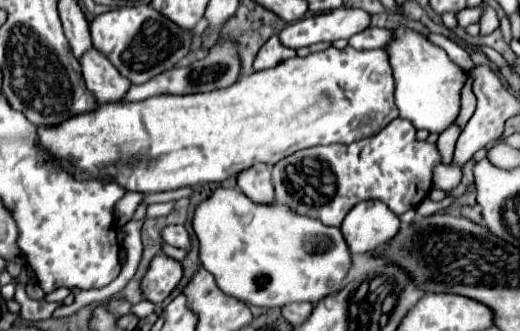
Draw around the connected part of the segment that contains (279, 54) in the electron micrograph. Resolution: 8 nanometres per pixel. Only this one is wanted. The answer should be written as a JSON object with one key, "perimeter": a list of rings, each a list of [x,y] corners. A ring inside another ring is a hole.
{"perimeter":[[[273,35],[273,37],[261,47],[261,51],[257,53],[255,63],[253,63],[253,69],[255,69],[255,71],[263,71],[263,69],[275,67],[275,65],[279,65],[279,63],[283,63],[285,59],[291,59],[291,57],[295,57],[295,51],[283,47],[283,45],[279,43],[279,37]]]}

